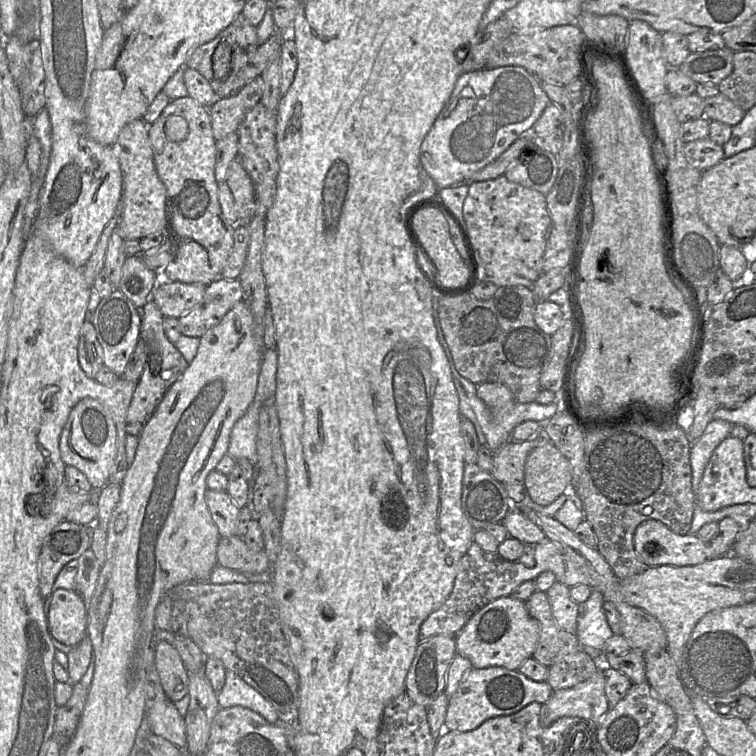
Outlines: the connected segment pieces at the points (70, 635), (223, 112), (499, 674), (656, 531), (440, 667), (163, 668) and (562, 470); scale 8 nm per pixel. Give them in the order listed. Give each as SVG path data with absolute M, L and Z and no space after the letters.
M59 588L51 594L47 624L51 639L76 647L87 637L87 604L78 592Z
M258 76L231 96L219 97L208 108L216 141L238 130L246 113L260 102L262 92L263 80L261 76Z
M504 667L471 668L463 677L456 692L449 698L444 730L468 732L478 728L486 720L510 715L532 702L544 704L553 693L547 681L535 681L519 670Z
M650 519L642 522L635 530L634 550L638 557L648 566L694 566L709 559L714 559L709 544L701 540L696 534L678 535L667 528L662 522Z
M434 635L419 642L405 681L412 701L427 708L444 692L447 673L456 654L454 636Z
M160 641L154 648L154 664L166 696L176 702L182 699L189 689L188 672L177 651L167 641Z
M541 434L540 437L541 443L528 454L525 461L524 486L533 502L541 506L547 506L560 495L568 493L572 475L566 457L544 434Z

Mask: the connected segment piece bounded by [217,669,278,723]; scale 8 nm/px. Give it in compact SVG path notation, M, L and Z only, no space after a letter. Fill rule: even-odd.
M226 669L225 684L217 693L220 708L242 706L260 714L269 723L278 721L274 707L235 672Z

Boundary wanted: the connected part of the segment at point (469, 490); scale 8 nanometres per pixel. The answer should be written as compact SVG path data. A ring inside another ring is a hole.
M477 463L465 464L462 480L462 510L475 530L502 523L513 505L505 485Z

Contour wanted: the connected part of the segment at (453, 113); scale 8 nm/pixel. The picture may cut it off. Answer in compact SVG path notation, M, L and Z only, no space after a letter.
M522 66L484 68L462 73L448 102L421 144L420 159L423 168L438 188L468 182L475 172L493 162L519 137L530 133L549 103L550 99L540 81Z

